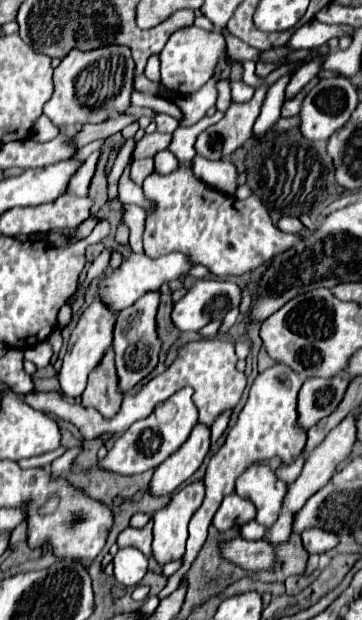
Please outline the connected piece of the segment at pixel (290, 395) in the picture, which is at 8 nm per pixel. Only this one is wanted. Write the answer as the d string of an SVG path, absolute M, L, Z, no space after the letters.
M275 364L273 368L267 368L251 384L247 404L239 412L237 424L229 430L225 444L207 462L207 470L205 470L205 478L203 478L205 498L203 498L203 504L199 506L199 510L189 520L187 552L181 558L181 568L167 580L165 588L159 592L159 598L169 596L179 586L181 578L185 576L185 572L189 570L193 560L197 558L197 554L207 538L207 528L209 528L219 504L223 502L223 498L233 492L233 484L235 484L237 476L253 462L269 460L273 456L279 456L283 462L293 462L303 452L305 442L307 442L307 430L303 430L297 422L297 392L299 392L301 384L303 384L303 380L285 364Z

